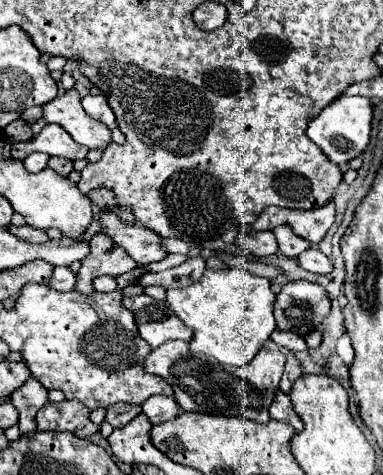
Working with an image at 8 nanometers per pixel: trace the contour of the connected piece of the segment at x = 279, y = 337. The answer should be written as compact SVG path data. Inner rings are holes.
M276 330L276 332L272 334L272 340L274 340L278 346L284 346L284 348L288 348L288 350L292 350L292 352L296 352L296 350L308 350L304 338L298 336L296 332Z

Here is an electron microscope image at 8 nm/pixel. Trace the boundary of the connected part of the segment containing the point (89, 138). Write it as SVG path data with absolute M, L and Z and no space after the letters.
M76 88L66 90L62 96L44 104L42 110L44 110L46 122L54 122L62 126L78 144L88 146L90 150L106 148L112 142L108 126L100 124L98 120L90 118L84 112L80 104L80 94Z

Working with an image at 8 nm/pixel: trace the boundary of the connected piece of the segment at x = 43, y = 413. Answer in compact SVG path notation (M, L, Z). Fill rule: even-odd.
M62 400L58 404L48 402L38 412L36 424L38 424L40 432L66 430L80 438L88 438L100 430L100 426L90 420L90 410L84 404L80 404L78 400Z

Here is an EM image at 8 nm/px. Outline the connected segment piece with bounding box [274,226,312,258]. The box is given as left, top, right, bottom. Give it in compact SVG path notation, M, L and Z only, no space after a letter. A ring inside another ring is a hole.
M288 226L276 228L274 234L276 234L276 240L278 240L278 244L280 244L280 252L282 252L284 256L290 256L290 258L298 258L304 250L308 250L308 248L312 246L308 240L296 236L296 234L292 232L292 228L288 228Z

